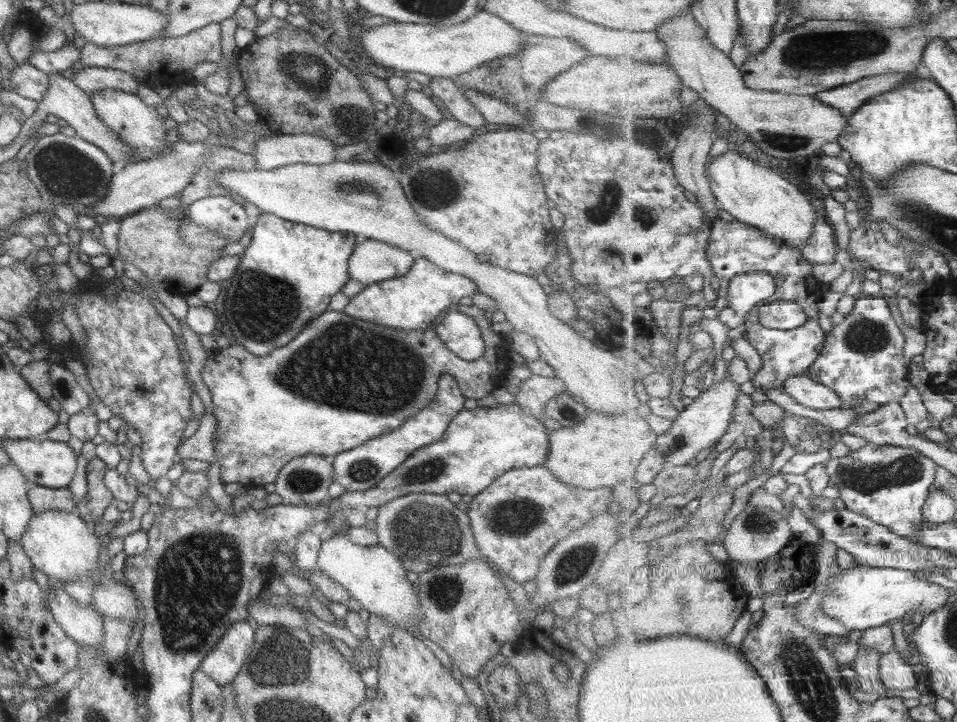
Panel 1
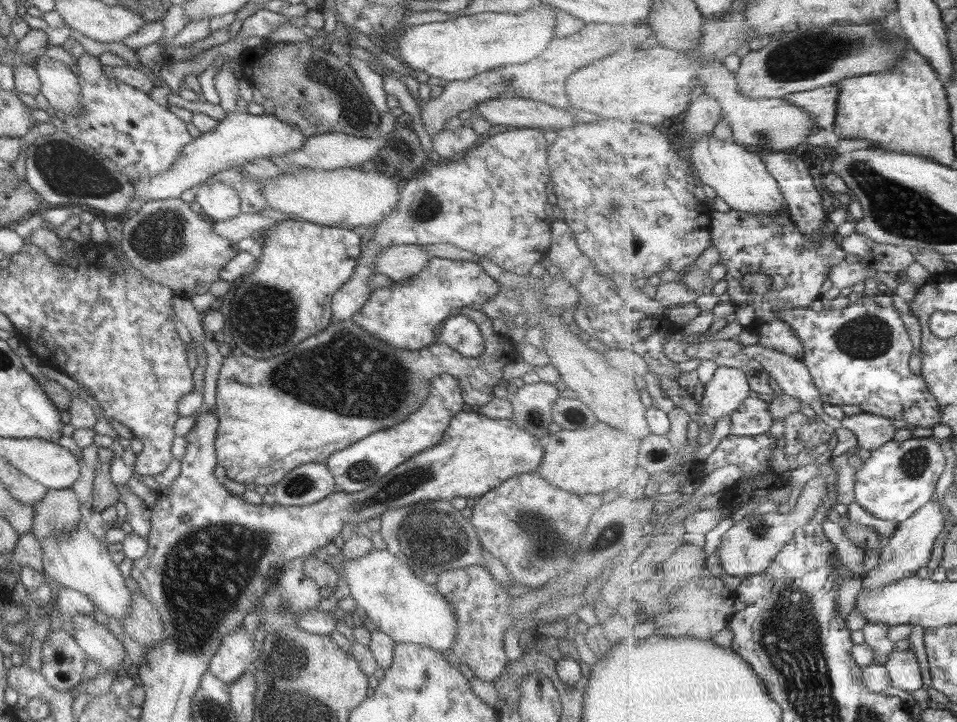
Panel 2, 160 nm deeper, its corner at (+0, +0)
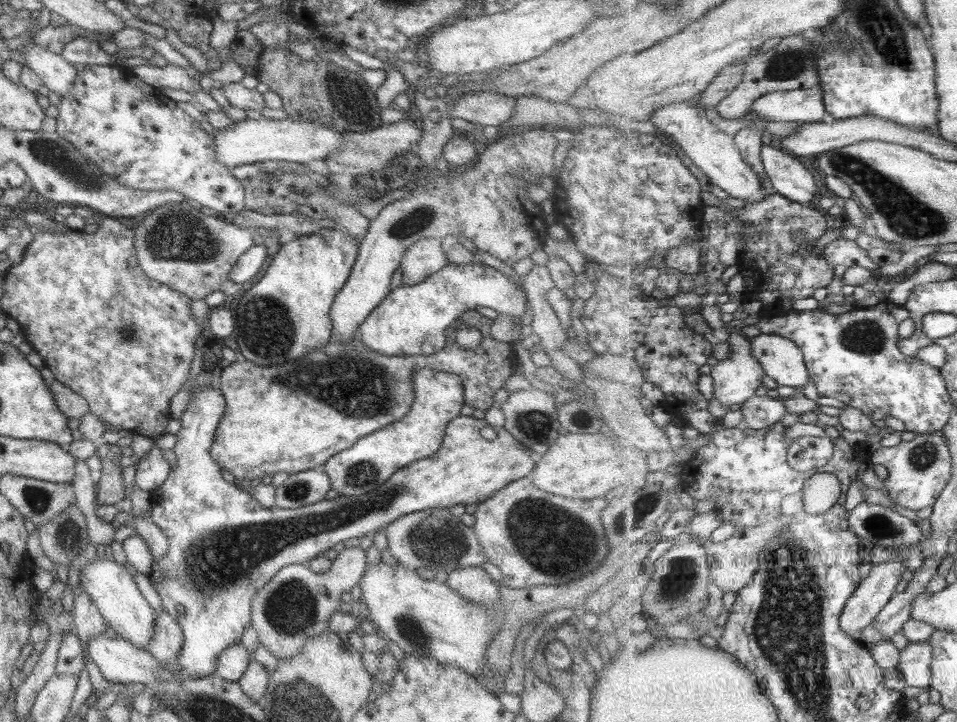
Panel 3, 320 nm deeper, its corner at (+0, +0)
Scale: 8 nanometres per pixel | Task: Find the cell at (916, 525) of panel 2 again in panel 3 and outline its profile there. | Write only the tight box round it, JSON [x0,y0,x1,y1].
[840,548,910,640]

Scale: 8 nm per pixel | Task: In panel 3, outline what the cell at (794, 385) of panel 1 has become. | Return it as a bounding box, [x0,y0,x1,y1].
[751,333,810,389]

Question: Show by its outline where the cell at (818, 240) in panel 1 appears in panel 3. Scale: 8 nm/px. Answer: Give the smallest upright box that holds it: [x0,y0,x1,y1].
[761,144,817,205]

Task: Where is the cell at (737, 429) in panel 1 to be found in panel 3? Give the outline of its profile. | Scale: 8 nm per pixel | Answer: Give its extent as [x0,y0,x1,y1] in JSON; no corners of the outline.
[740,395,788,429]

